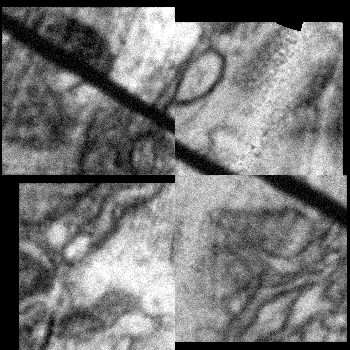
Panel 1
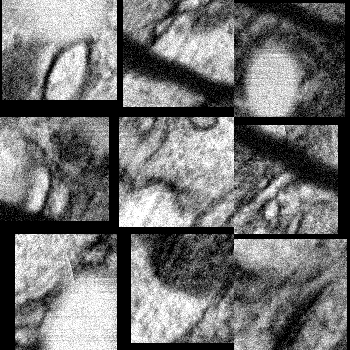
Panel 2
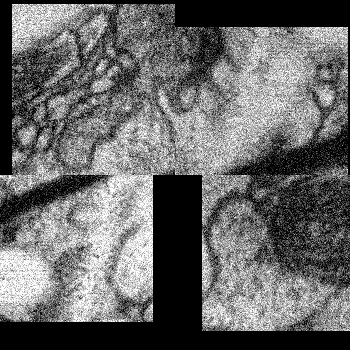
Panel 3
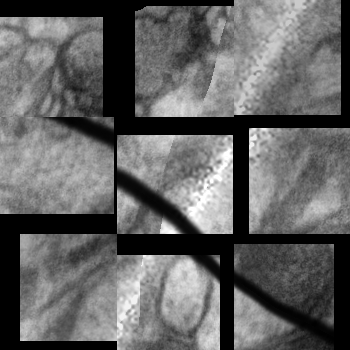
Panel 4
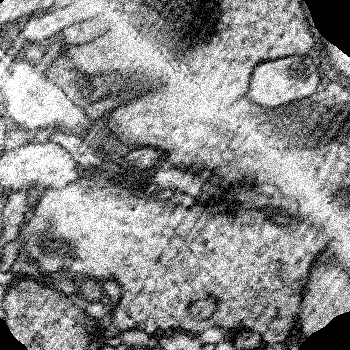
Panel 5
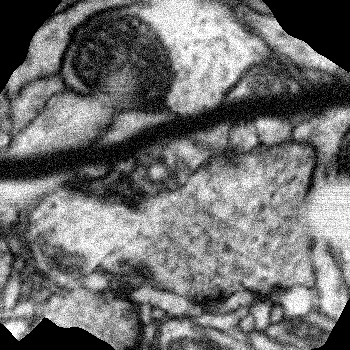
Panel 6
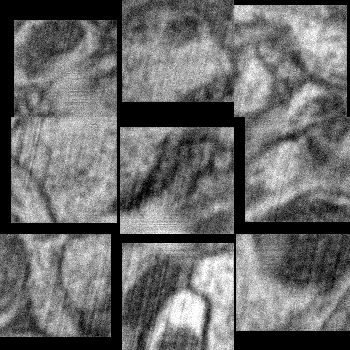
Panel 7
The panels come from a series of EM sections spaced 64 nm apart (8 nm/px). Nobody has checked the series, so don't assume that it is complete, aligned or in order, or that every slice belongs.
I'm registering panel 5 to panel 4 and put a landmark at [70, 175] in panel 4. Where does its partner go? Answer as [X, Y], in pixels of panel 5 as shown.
[249, 261]

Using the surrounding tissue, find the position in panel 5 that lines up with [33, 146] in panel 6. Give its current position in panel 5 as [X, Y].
[74, 66]

